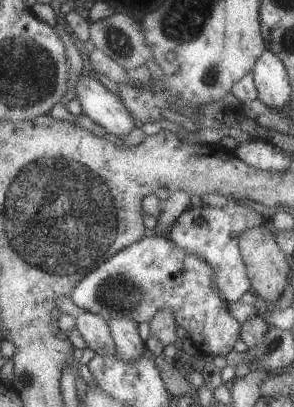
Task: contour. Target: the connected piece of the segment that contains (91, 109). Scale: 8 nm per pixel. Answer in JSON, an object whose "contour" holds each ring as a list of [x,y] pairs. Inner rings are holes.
{"contour":[[[79,74],[75,82],[76,99],[83,115],[111,136],[126,136],[134,128],[134,118],[122,100],[109,92],[98,80]]]}

